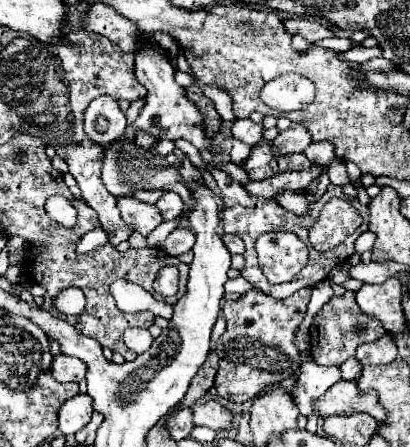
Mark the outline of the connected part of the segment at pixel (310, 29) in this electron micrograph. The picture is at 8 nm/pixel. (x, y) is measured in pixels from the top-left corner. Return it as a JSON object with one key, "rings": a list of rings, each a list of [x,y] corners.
{"rings":[[[294,17],[294,19],[288,19],[284,23],[286,31],[290,31],[292,35],[294,33],[300,33],[308,43],[318,43],[320,39],[326,39],[326,37],[334,37],[334,31],[330,27],[324,27],[320,21],[316,19],[308,19],[308,17]]]}

